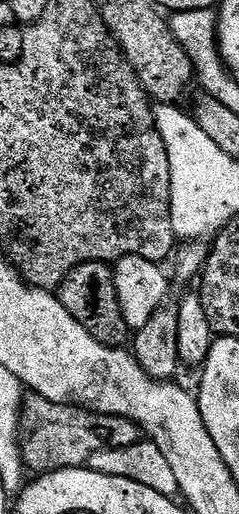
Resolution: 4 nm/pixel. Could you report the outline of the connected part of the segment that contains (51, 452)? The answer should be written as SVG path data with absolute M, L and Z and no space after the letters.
M31 393L24 398L19 414L19 454L23 456L23 466L31 473L64 471L70 467L86 467L93 453L109 449L129 449L129 445L141 442L139 426L123 415L102 415L96 411L87 411L83 407L73 407L69 403L49 401L45 397Z

